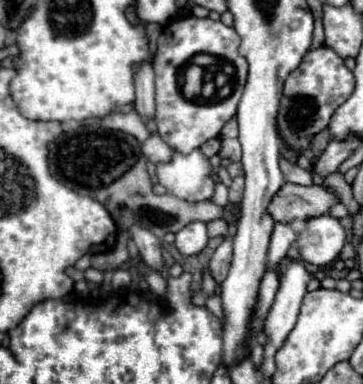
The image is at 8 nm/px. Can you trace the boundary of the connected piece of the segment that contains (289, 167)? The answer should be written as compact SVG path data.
M281 154L281 158L279 158L279 166L281 166L283 176L285 176L289 182L293 182L293 184L303 184L303 186L311 186L311 184L313 184L311 174L309 174L307 170L301 170L295 162L291 162L291 160L285 158L283 154Z

